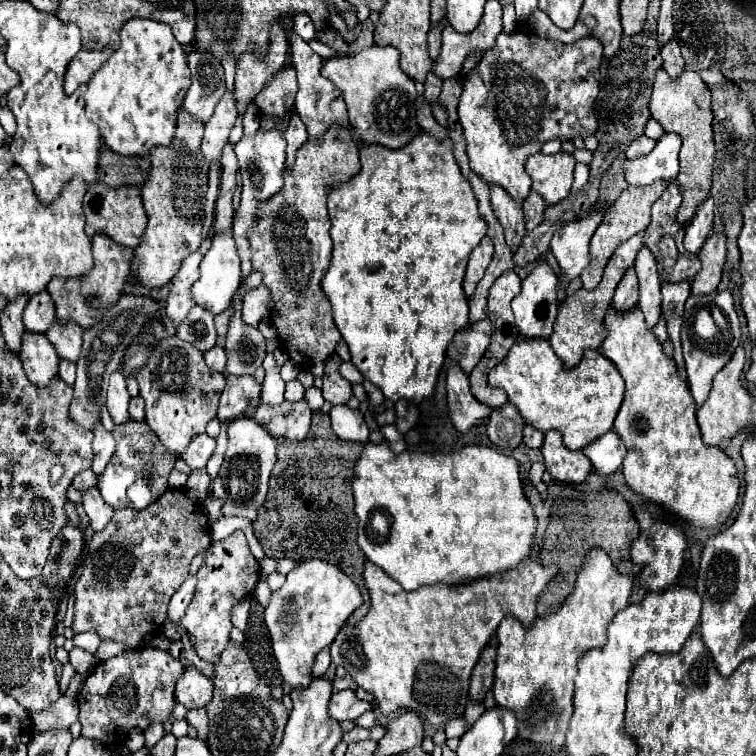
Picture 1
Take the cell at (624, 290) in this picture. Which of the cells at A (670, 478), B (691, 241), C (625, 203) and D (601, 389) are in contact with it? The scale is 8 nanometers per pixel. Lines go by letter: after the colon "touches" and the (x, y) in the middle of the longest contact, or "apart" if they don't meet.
A: touches (623, 312)
B: apart
C: apart
D: apart

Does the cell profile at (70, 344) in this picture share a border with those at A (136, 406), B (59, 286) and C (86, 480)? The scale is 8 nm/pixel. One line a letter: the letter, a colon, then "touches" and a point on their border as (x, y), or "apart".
A: apart
B: touches (71, 322)
C: apart

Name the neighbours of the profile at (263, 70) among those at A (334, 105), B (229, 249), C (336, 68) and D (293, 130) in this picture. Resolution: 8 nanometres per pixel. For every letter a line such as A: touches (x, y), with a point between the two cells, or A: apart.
A: touches (288, 40)
B: apart
C: apart
D: apart

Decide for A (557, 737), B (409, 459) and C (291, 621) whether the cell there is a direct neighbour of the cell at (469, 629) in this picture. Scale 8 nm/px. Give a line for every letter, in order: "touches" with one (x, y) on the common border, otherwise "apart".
A: touches (517, 619)
B: touches (439, 582)
C: touches (336, 633)

